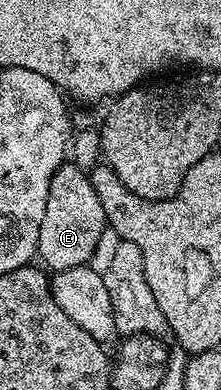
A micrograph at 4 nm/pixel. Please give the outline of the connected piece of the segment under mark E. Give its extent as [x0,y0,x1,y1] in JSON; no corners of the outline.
[38,163,107,272]

